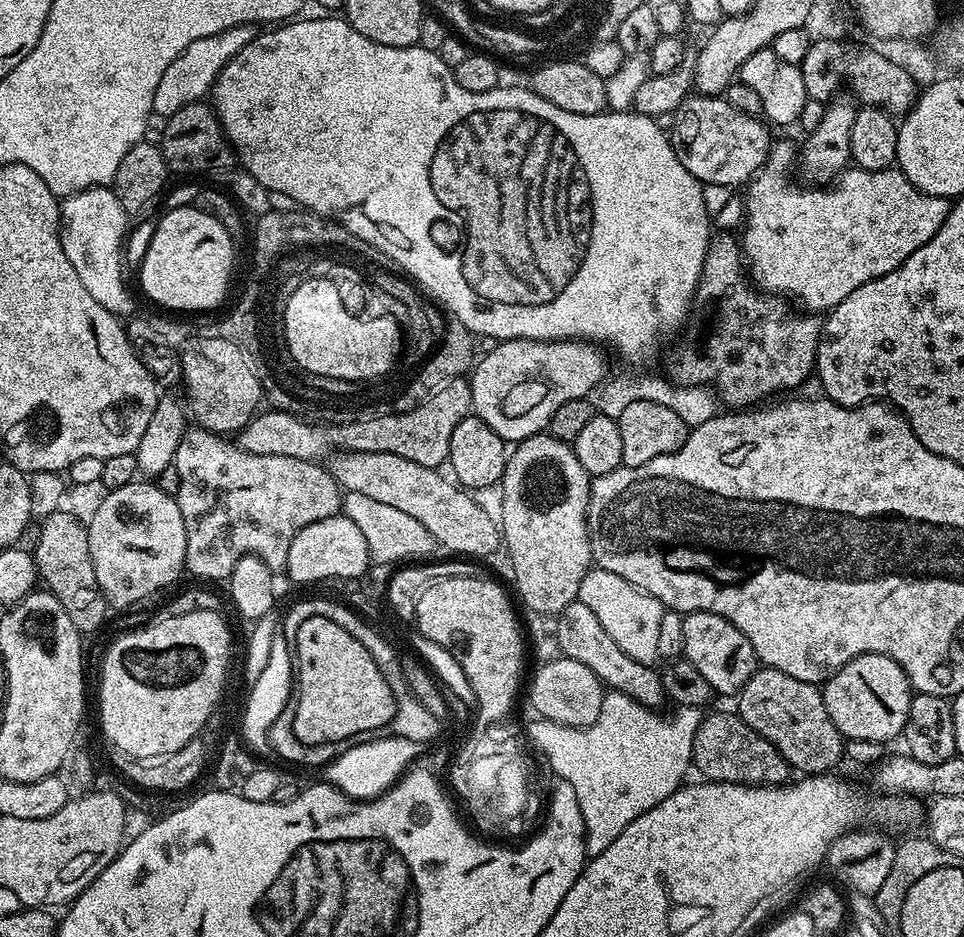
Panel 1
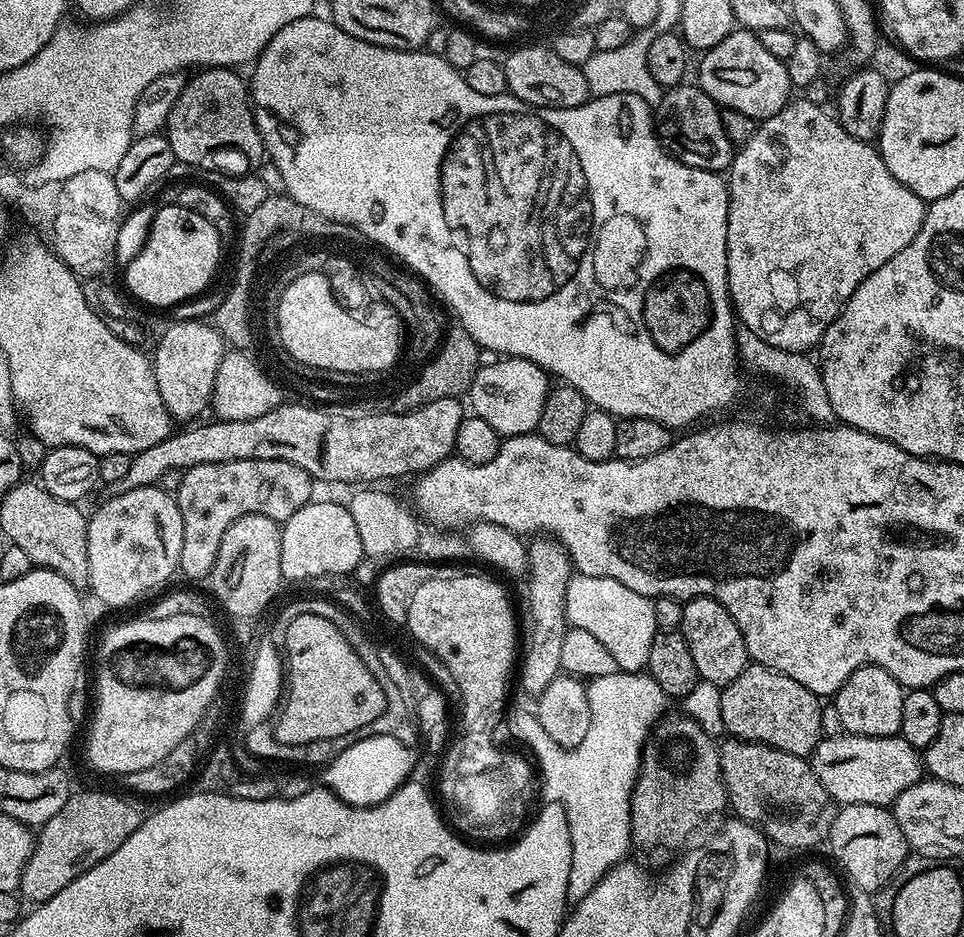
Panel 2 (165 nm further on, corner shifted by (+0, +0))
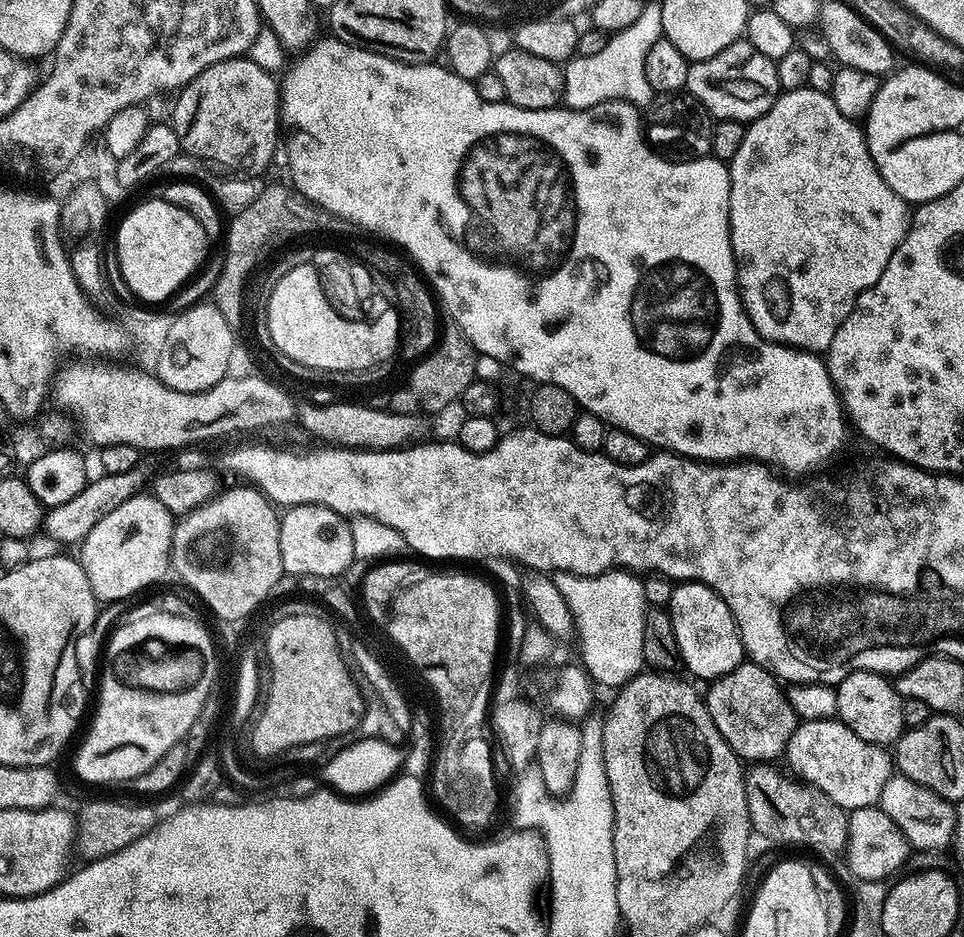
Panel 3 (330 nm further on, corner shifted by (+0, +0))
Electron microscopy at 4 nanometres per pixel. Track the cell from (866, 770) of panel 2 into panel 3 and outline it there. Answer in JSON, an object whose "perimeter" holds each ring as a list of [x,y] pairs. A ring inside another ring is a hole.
{"perimeter":[[[833,718],[831,720],[805,720],[797,723],[794,734],[788,743],[786,751],[786,760],[792,767],[791,775],[799,778],[807,785],[812,785],[828,795],[838,804],[838,806],[851,810],[853,808],[870,808],[879,805],[880,795],[882,794],[882,786],[886,786],[886,782],[894,775],[894,764],[891,759],[884,760],[885,749],[879,744],[871,744],[862,738],[858,738],[858,734],[854,734],[854,730],[850,730],[840,719]]]}

